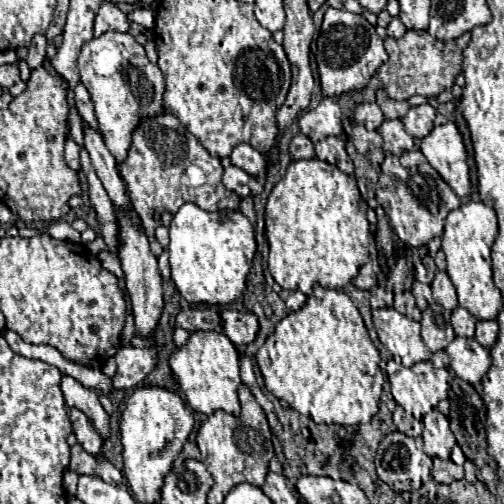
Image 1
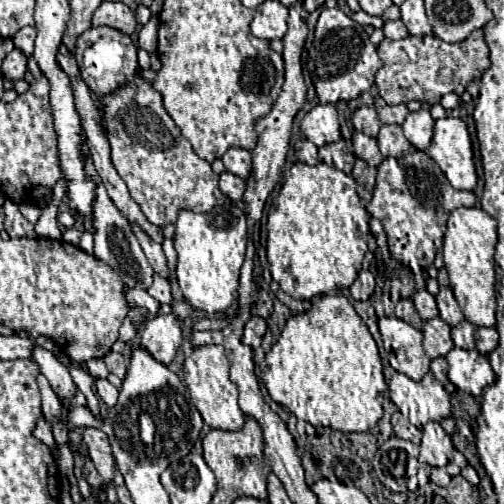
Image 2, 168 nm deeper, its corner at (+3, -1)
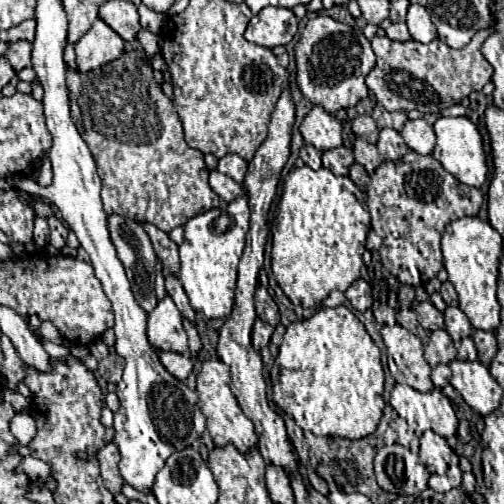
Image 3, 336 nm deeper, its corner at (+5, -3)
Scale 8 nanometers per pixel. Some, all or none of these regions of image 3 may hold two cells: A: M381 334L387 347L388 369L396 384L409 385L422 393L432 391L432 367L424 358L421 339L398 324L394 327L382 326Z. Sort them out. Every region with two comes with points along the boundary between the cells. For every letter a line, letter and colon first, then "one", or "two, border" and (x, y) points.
A: one

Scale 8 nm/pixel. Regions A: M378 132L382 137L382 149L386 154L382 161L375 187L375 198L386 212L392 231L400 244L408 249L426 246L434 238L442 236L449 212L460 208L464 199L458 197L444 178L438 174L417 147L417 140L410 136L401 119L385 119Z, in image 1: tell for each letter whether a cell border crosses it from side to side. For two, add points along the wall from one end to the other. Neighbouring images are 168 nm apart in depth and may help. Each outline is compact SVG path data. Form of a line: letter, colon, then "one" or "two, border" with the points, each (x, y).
A: two, border (417, 147), (404, 151), (399, 156), (388, 152), (386, 154)

